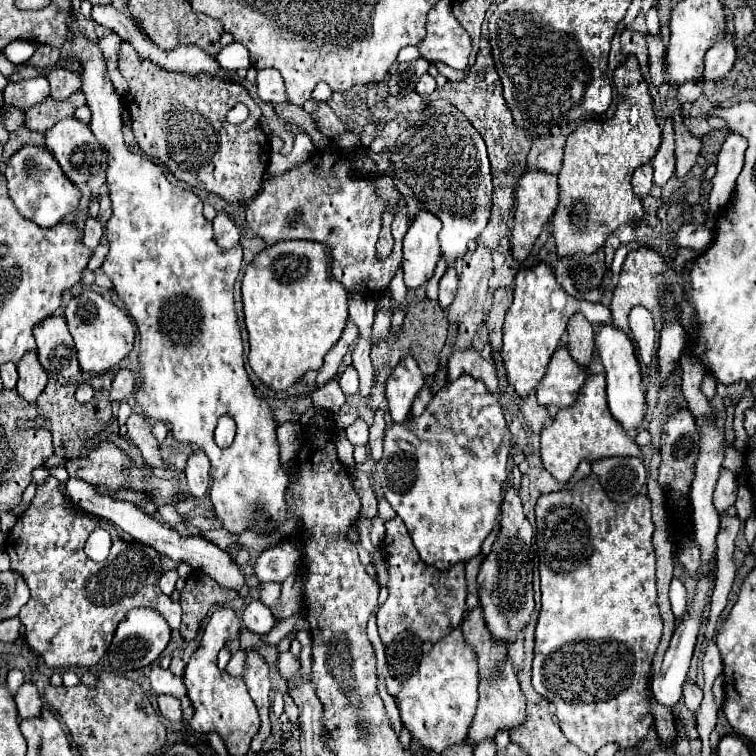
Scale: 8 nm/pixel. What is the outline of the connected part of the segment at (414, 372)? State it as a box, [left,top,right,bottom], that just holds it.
[385,355,425,423]

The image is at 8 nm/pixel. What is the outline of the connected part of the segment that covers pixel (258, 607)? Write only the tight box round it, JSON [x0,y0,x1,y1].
[241,601,275,635]

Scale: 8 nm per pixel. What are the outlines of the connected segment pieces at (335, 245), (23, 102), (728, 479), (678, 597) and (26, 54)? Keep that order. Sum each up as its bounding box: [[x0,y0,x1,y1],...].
[[247,153,409,299],[3,77,49,111],[713,469,737,513],[669,579,687,617],[3,41,35,65]]

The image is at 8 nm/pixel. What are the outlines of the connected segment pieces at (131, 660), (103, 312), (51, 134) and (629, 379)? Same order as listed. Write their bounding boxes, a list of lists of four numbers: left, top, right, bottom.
[[107,607,171,673],[65,291,135,373],[45,117,105,185],[595,325,647,431]]

